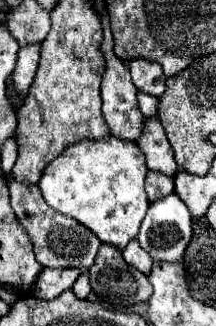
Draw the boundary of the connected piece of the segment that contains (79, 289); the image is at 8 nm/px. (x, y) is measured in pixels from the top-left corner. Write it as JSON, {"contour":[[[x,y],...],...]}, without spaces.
{"contour":[[[82,271],[82,275],[76,279],[72,291],[74,291],[74,295],[78,299],[86,299],[88,297],[88,293],[90,293],[90,277],[88,277],[88,271]]]}

